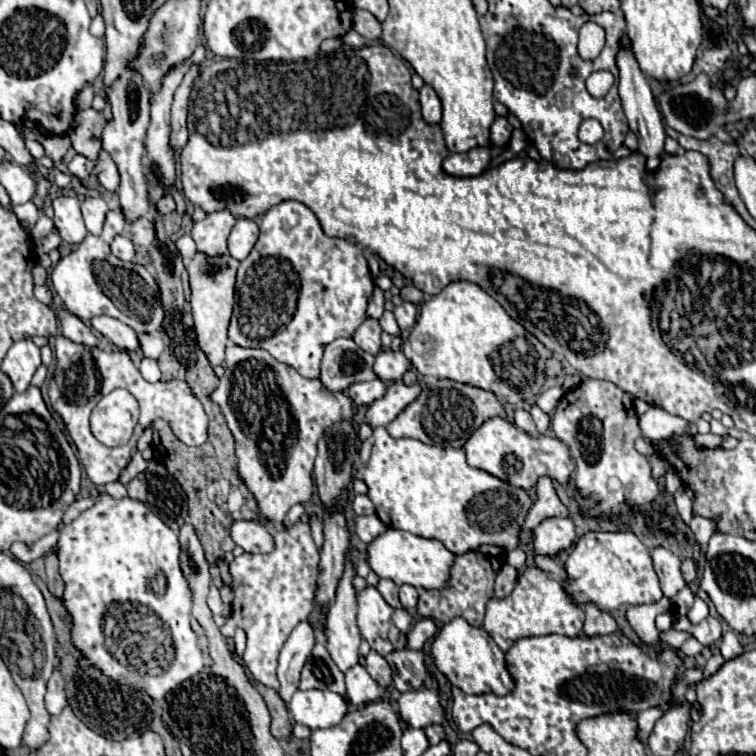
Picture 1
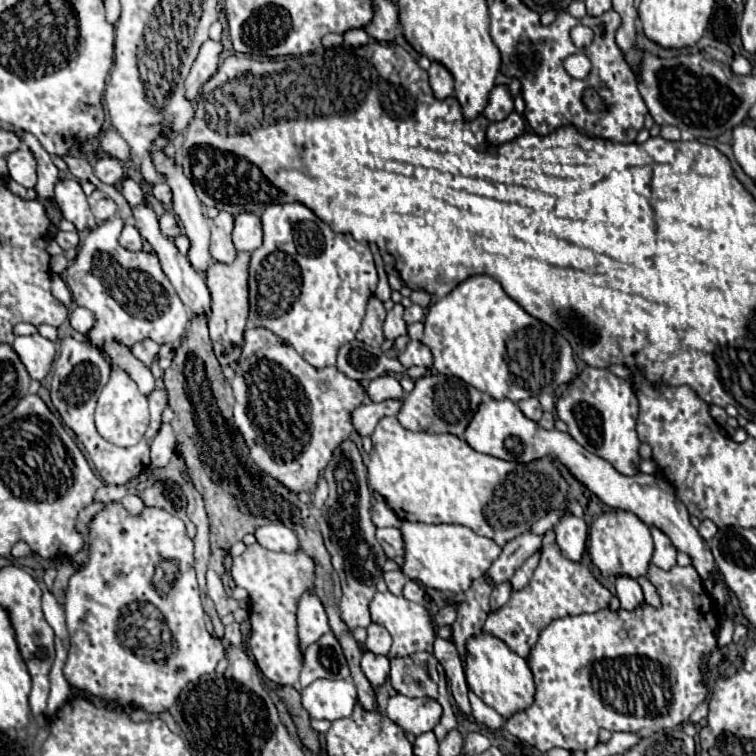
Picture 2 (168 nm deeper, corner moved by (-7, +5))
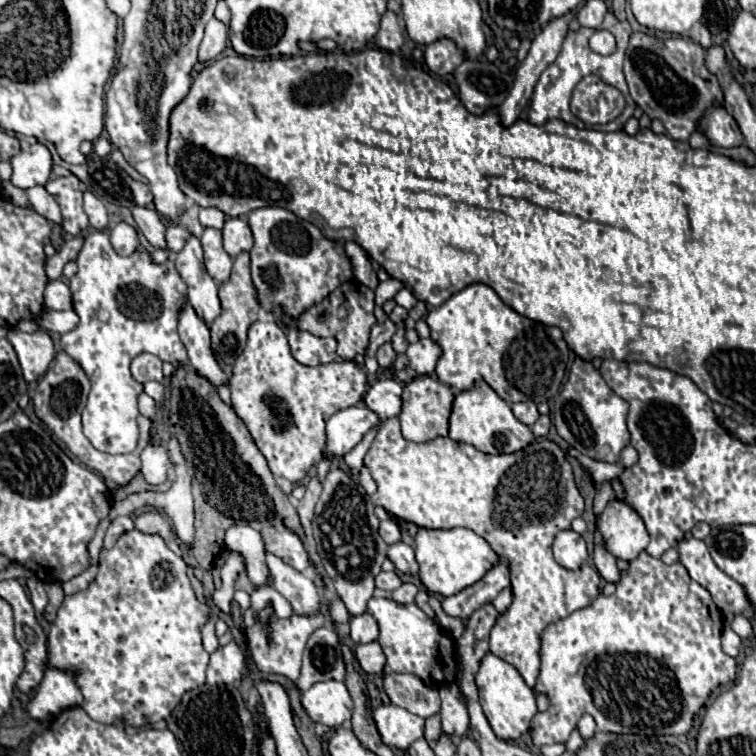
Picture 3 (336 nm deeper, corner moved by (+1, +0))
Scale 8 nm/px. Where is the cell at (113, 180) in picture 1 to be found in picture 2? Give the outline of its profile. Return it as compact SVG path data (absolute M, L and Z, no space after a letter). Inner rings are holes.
M124 179L122 181L122 187L120 187L120 191L122 191L122 195L126 197L126 201L132 205L132 207L136 207L136 205L148 205L148 201L146 201L146 197L144 197L144 193L142 193L142 189L138 187L138 183L134 183L132 179Z

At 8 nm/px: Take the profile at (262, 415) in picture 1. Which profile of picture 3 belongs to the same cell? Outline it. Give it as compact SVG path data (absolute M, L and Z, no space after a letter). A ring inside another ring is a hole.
M254 322L248 330L248 344L238 356L230 376L232 408L246 424L258 450L268 460L268 466L276 478L286 478L292 484L302 484L312 466L326 456L326 422L338 410L356 406L366 392L366 368L350 360L330 362L324 366L302 366L290 354L284 330L276 322Z

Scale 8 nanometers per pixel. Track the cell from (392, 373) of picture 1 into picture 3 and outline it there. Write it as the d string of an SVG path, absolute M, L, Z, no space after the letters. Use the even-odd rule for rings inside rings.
M426 338L426 340L418 340L416 344L410 344L406 356L408 356L408 366L416 374L432 374L440 358L440 348L430 338Z

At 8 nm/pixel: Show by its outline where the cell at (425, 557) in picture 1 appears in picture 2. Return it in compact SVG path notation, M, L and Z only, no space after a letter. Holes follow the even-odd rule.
M406 521L402 525L402 535L406 543L406 561L400 569L406 573L406 577L420 579L426 587L442 593L466 591L474 579L480 579L488 571L492 561L502 551L502 547L498 547L492 539L480 537L464 525L428 525Z

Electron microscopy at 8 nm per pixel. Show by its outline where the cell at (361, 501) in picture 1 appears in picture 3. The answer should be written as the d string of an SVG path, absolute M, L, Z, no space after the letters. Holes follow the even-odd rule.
M392 520L380 522L380 536L384 538L384 542L386 542L386 544L400 542L400 530L398 530L398 524L396 524L396 522L392 522Z

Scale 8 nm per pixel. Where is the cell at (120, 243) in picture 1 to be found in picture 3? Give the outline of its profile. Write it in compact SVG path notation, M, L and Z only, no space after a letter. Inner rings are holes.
M120 222L110 230L110 242L112 242L112 248L120 256L130 256L138 248L136 230L132 226L128 226L126 222Z

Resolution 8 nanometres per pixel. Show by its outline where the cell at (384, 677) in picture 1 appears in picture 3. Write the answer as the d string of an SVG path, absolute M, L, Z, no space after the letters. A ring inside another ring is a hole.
M366 612L362 616L350 618L350 636L354 640L354 644L368 644L378 640L378 622Z

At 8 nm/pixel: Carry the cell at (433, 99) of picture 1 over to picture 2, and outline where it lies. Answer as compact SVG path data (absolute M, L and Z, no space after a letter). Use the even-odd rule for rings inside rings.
M432 61L430 69L430 87L434 89L434 95L440 99L446 99L450 95L454 95L454 79L452 73L438 61Z

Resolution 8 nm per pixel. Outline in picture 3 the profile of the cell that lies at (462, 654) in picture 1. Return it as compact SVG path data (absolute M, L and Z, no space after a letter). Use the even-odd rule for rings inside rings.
M488 652L482 658L480 668L476 672L476 688L480 694L482 710L498 738L516 740L530 728L530 720L538 712L536 698L534 698L532 688L524 682L524 678L520 678L520 672L514 666L508 666L508 662Z

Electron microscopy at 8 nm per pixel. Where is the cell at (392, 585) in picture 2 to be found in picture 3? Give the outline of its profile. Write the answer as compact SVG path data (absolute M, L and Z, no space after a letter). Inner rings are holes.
M380 572L380 574L376 576L376 588L380 588L380 590L392 592L392 590L396 590L400 584L402 584L402 580L400 580L400 576L398 576L396 572Z

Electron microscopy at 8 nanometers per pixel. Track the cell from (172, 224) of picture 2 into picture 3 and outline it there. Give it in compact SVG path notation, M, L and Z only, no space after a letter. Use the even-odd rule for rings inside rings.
M168 224L166 226L166 246L172 250L172 252L180 252L186 238L190 236L190 232L178 224Z

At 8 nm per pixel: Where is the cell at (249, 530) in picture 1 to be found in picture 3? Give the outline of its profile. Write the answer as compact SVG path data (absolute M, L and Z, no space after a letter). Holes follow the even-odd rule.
M290 530L266 534L264 546L266 546L266 552L276 554L278 558L284 558L284 562L288 562L288 566L292 566L300 572L306 572L310 566L308 552L306 552L302 540Z

